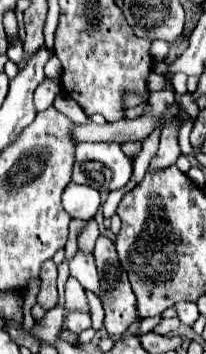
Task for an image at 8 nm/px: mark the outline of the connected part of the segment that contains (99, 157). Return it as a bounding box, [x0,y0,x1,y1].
[74,142,132,192]

